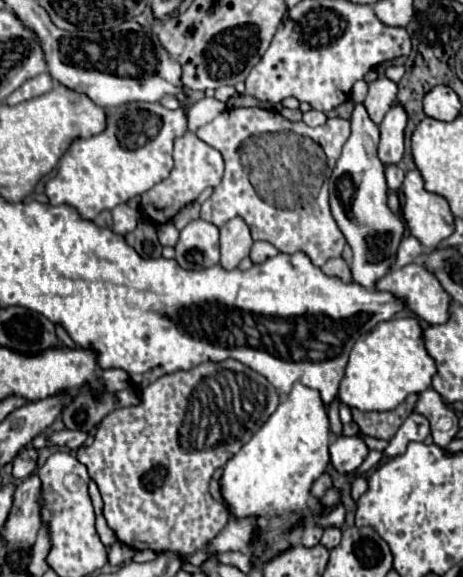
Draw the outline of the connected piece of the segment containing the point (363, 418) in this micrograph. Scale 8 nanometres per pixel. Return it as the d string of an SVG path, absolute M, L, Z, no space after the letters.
M409 395L397 409L393 411L371 411L371 413L363 413L363 411L357 411L353 409L353 419L355 423L359 425L361 433L369 435L369 437L375 437L375 439L385 439L389 441L397 429L401 427L401 423L409 417L409 413L413 413L415 409L415 401L417 401L417 395Z

